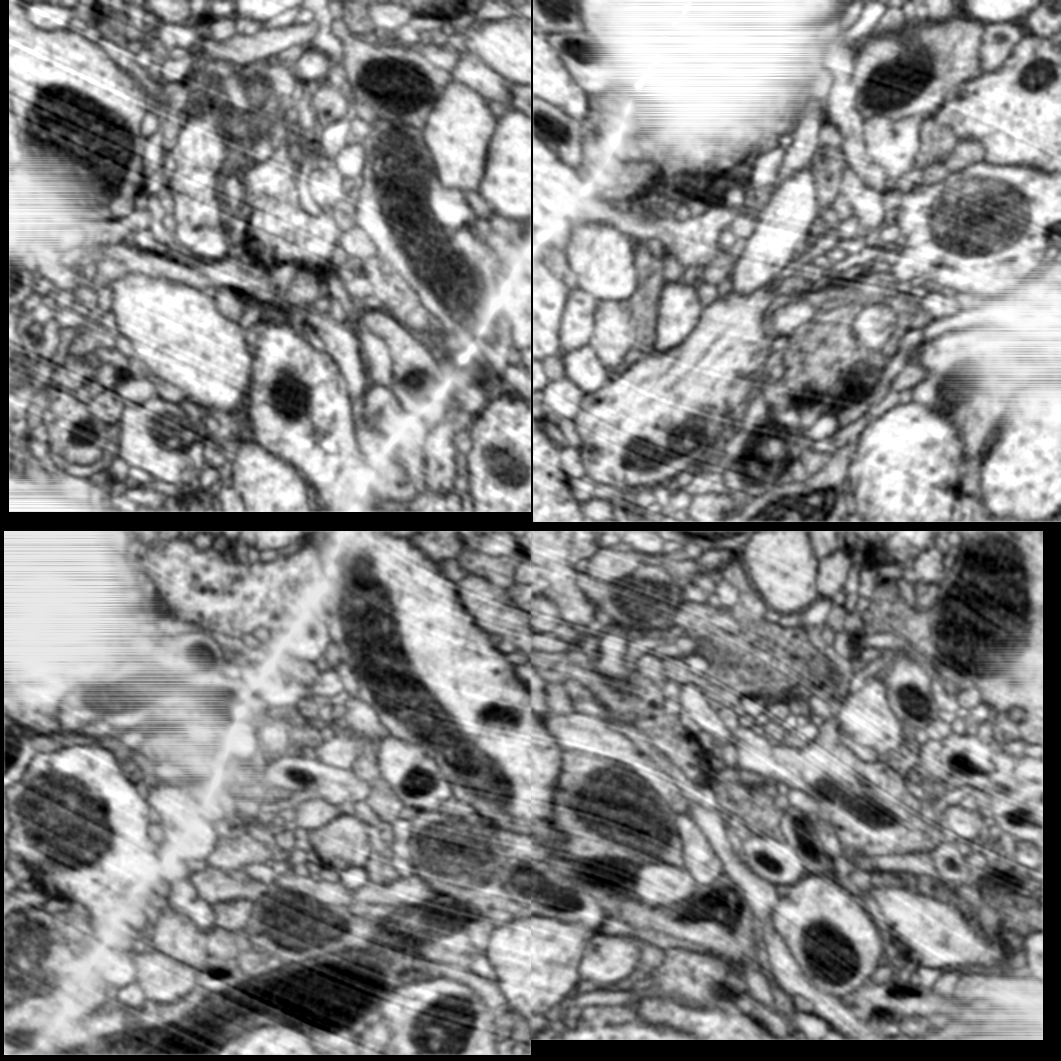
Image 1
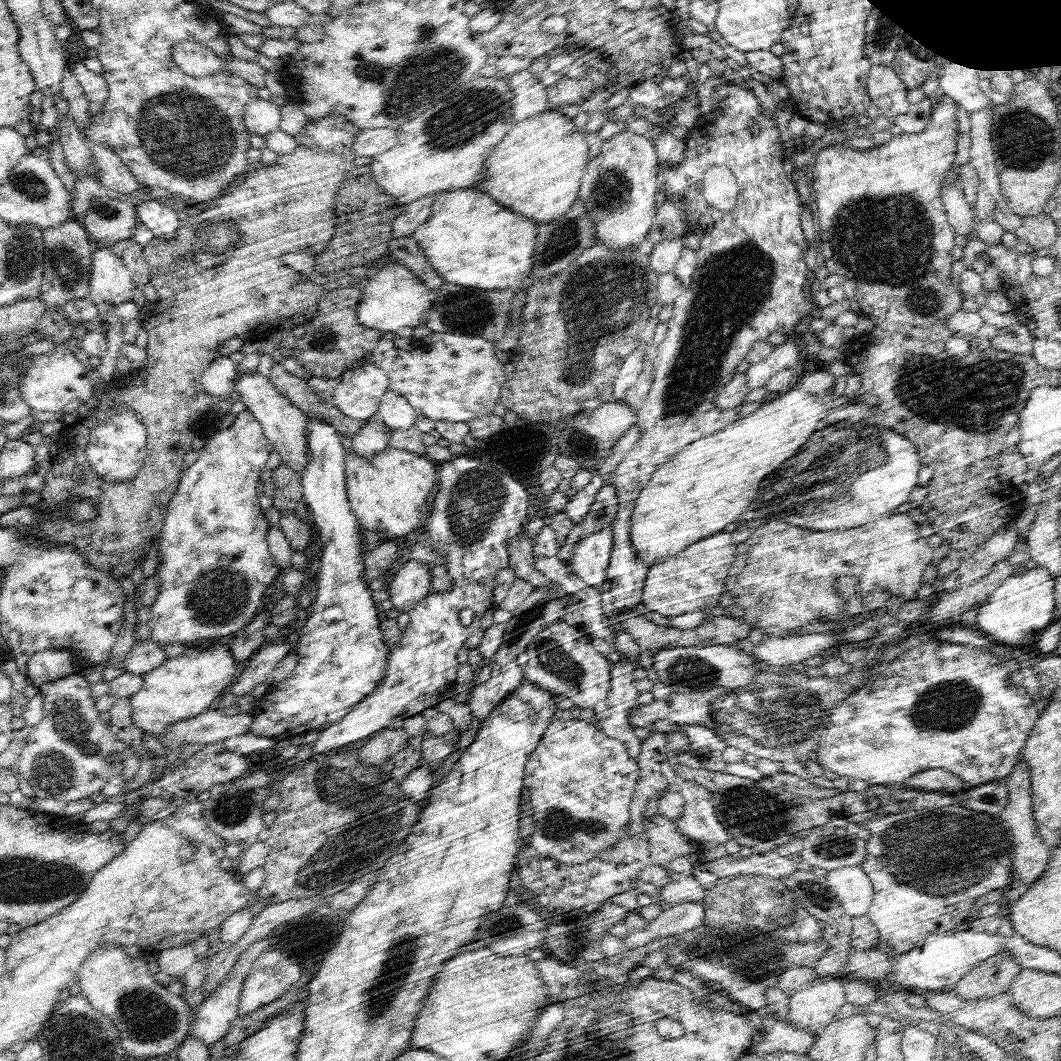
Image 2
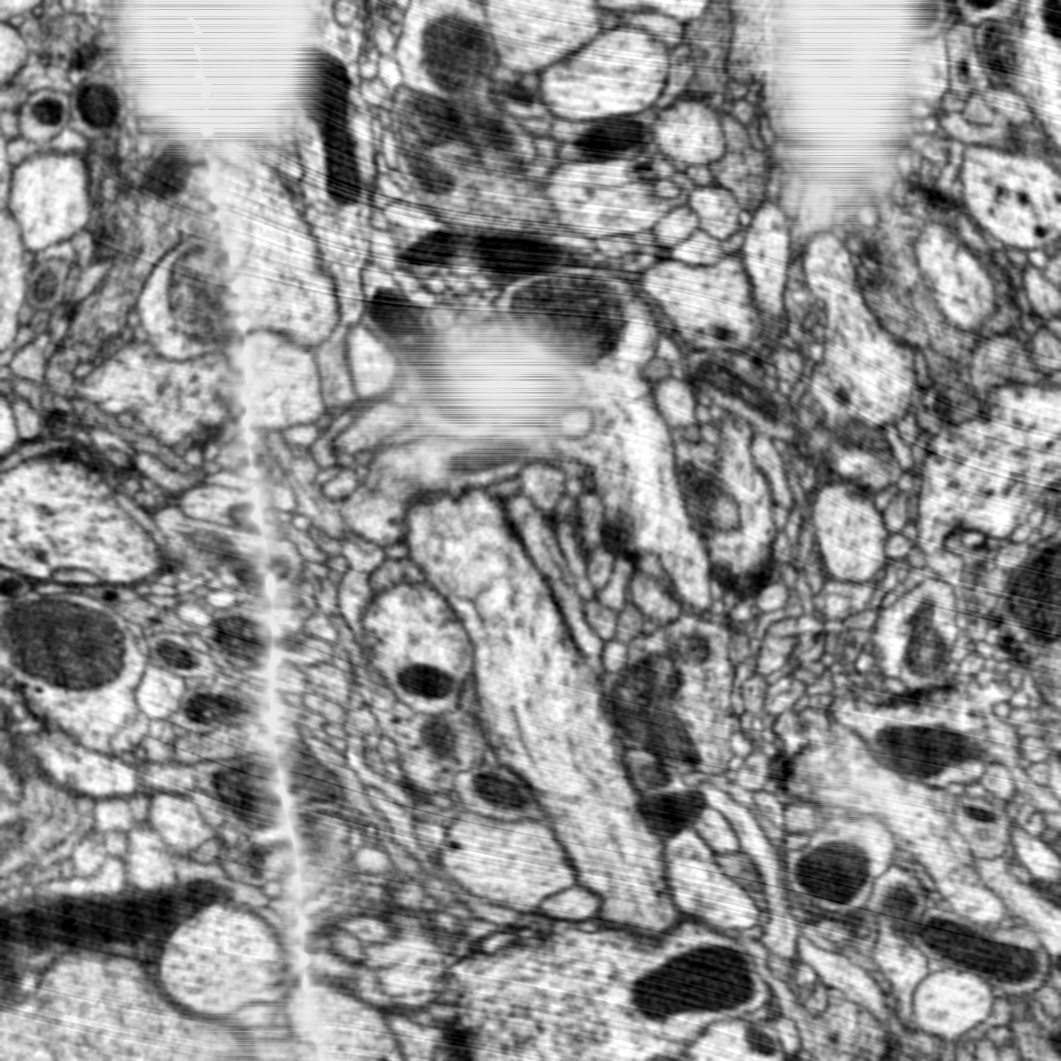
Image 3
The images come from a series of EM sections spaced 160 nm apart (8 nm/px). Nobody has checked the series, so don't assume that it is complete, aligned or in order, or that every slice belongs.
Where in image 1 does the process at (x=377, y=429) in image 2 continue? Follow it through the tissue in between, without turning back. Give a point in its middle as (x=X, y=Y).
(x=584, y=367)

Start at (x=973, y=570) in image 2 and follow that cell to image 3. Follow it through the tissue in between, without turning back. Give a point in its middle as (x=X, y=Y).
(x=27, y=362)

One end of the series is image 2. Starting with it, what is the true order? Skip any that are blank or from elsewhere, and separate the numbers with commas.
2, 3, 1

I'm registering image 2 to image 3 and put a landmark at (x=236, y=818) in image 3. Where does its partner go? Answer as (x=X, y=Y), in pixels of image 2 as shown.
(x=770, y=979)

